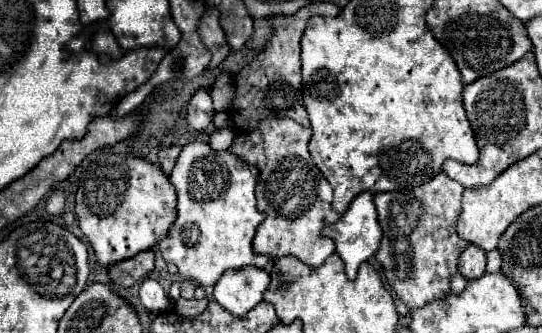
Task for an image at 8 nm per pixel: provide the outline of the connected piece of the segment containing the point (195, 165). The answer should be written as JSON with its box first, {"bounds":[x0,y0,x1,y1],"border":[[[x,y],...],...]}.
{"bounds":[159,143,269,287],"border":[[[189,143],[183,147],[171,183],[177,189],[177,221],[159,243],[167,263],[175,263],[181,279],[193,279],[201,287],[215,285],[227,269],[247,265],[265,267],[269,257],[253,251],[253,237],[265,215],[255,207],[255,183],[259,171],[229,151],[213,151],[207,143]]]}

